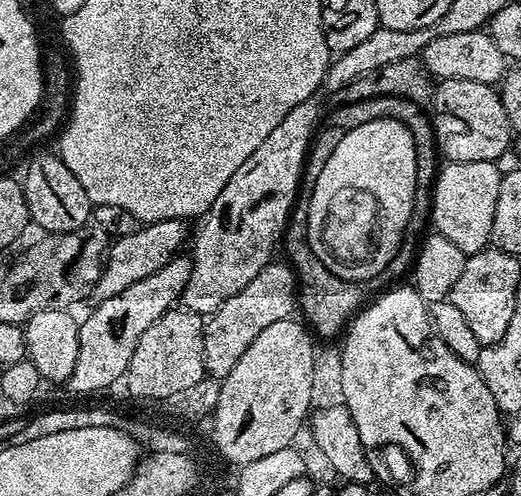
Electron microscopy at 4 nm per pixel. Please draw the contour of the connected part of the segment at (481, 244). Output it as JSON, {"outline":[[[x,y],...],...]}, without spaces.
{"outline":[[[448,161],[437,172],[432,191],[432,212],[435,232],[441,233],[458,251],[471,255],[489,248],[494,227],[494,207],[498,203],[501,166],[494,161]]]}

